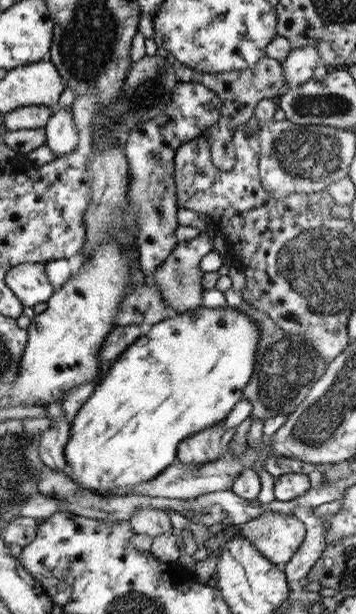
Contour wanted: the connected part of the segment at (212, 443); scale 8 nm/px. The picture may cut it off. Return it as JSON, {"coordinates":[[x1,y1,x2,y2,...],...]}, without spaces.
{"coordinates":[[221,420,184,440,179,441,175,461,181,464,204,464,221,455,221,435,225,431]]}

